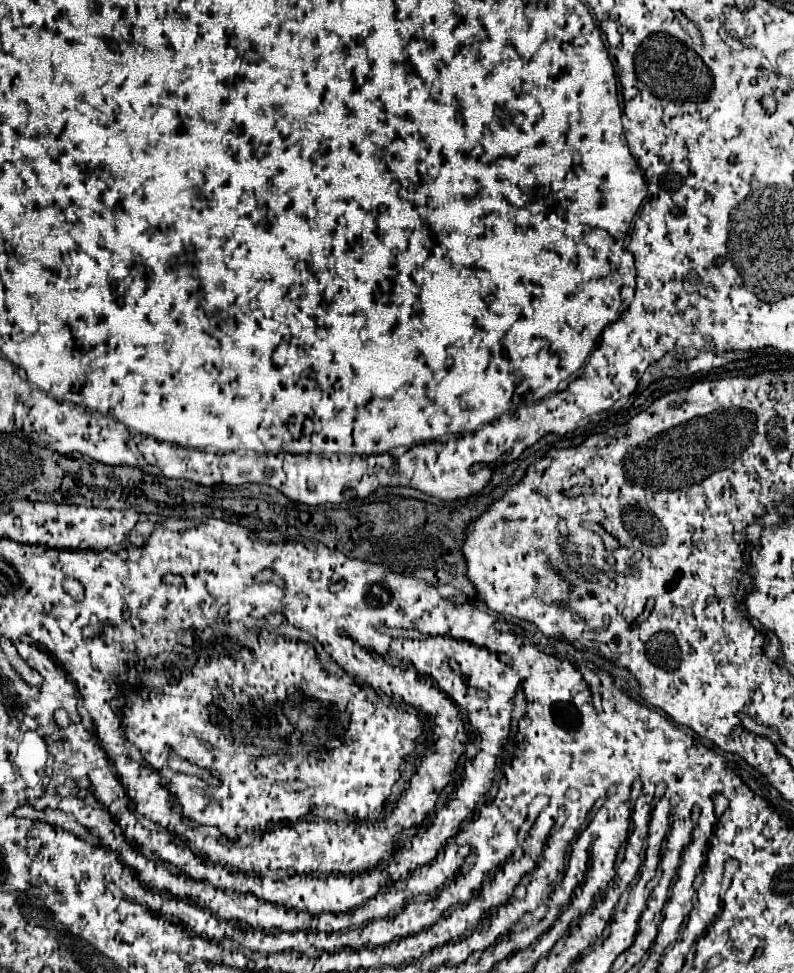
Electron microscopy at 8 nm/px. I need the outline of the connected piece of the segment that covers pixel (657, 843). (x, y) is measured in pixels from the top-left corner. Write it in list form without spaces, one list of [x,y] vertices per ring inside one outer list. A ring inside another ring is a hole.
[[[663,797],[653,807],[649,823],[646,857],[643,863],[648,868],[657,869],[661,845],[670,829],[669,817],[671,815],[671,809],[670,801],[666,797]],[[650,862],[655,862],[656,866],[651,867]]]

